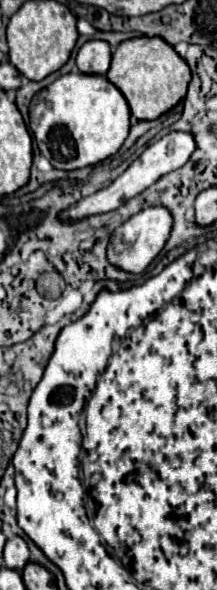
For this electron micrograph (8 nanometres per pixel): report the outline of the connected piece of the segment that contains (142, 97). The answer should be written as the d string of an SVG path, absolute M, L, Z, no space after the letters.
M136 37L122 41L112 53L112 65L106 73L130 105L130 113L138 121L158 119L170 111L180 99L184 99L190 83L190 67L186 61L160 37Z

